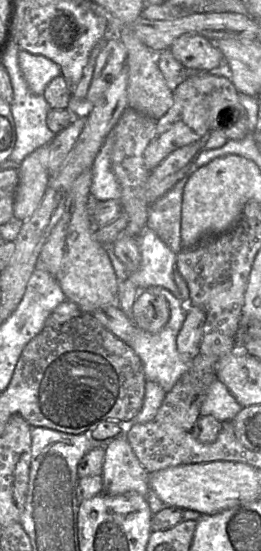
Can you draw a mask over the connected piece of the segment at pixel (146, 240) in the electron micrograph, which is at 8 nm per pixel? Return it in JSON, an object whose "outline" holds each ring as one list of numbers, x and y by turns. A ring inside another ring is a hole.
{"outline":[[148,227,142,231,138,246,141,264,138,270,128,275,128,280,139,288,163,287,179,298,174,281,176,254]]}

